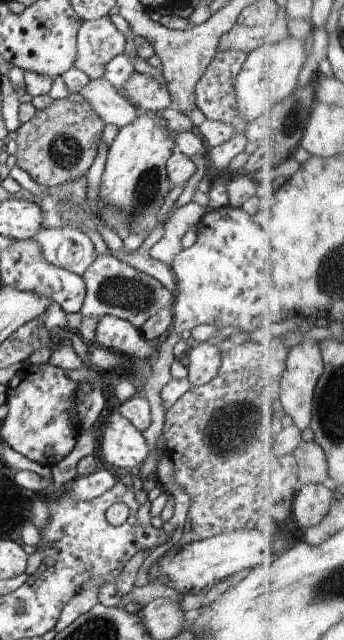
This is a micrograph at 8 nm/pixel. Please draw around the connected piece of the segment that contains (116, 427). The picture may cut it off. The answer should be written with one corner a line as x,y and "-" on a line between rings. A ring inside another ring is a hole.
119,411
111,414
105,423
100,448
106,462
118,468
137,471
150,454
144,434

